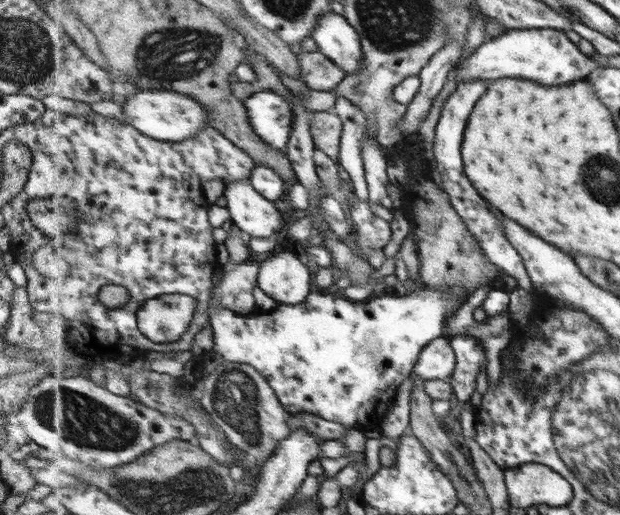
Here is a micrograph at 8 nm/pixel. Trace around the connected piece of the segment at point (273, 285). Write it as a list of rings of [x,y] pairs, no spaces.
[[[282,251],[260,263],[258,287],[277,304],[297,305],[314,291],[311,271],[301,254]]]

